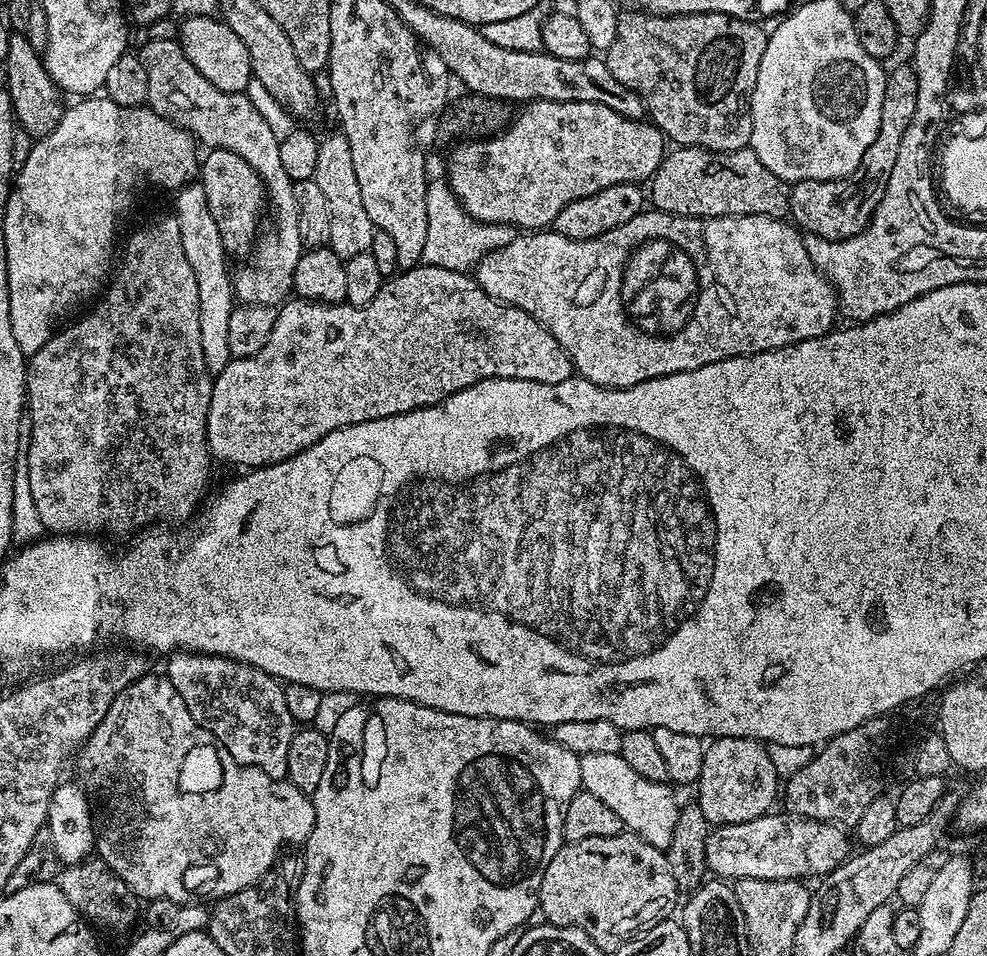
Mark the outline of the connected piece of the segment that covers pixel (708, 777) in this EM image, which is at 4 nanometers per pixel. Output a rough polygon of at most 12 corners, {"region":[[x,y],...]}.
{"region":[[761,741],[705,747],[698,803],[709,825],[773,811],[778,777]]}

